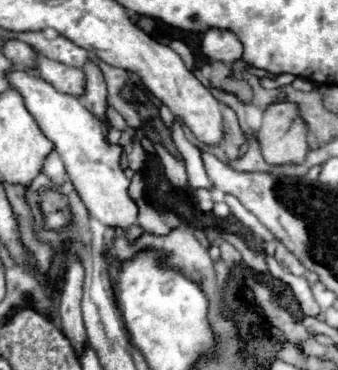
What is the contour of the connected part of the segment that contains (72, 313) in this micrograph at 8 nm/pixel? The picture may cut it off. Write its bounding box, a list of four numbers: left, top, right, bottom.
[60,262,86,354]

